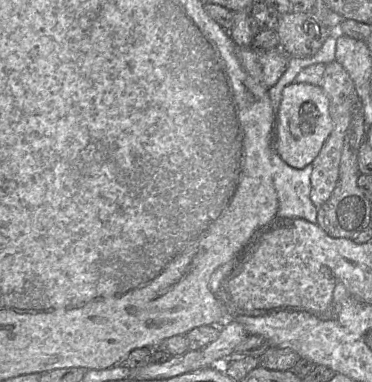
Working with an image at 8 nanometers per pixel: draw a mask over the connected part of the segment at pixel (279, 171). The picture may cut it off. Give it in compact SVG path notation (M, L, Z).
M272 143L271 162L273 165L273 181L278 197L277 216L279 218L301 218L312 224L313 223L317 224L318 208L313 204L313 202L310 199L311 174L313 170L312 163L308 164L306 167L302 169L297 169L289 166L285 161L283 161L283 159L278 155L278 153L275 150L273 150L273 143Z

